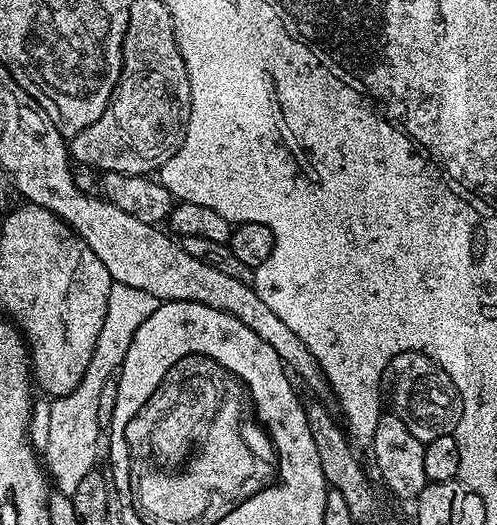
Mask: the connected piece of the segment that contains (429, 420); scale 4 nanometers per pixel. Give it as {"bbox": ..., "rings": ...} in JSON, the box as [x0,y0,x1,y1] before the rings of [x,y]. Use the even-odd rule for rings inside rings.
{"bbox":[381,351,461,442],"rings":[[[403,351],[395,355],[391,363],[387,363],[381,376],[381,391],[388,408],[399,419],[403,419],[407,431],[411,431],[415,439],[426,442],[439,439],[439,435],[447,435],[456,430],[461,418],[461,397],[457,393],[455,383],[451,383],[451,375],[447,375],[447,371],[443,371],[443,367],[436,365],[427,355],[415,351]]]}

